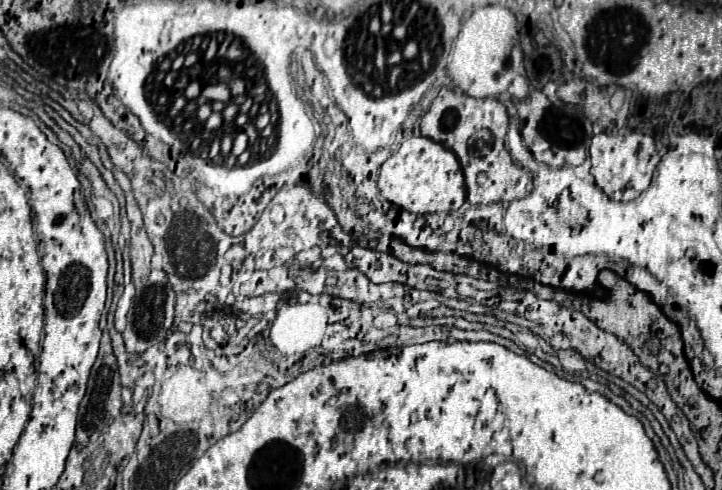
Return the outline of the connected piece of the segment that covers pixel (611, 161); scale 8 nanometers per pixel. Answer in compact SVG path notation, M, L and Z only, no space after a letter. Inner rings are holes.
M596 134L590 144L590 162L592 162L592 176L596 178L596 184L612 198L630 202L638 198L652 182L654 170L658 162L662 160L656 142L642 134L628 134L628 136L610 136L610 134Z

